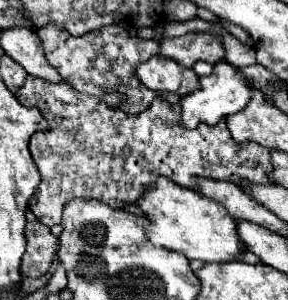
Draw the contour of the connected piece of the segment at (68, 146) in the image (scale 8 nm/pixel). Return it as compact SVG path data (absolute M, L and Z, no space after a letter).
M27 75L23 87L17 91L17 101L25 107L37 107L41 115L49 121L49 127L45 131L35 133L29 141L29 151L41 173L41 183L29 201L29 209L47 227L61 223L63 205L73 197L99 199L109 207L121 209L125 203L135 203L141 191L151 183L155 183L159 175L165 175L173 179L177 185L191 187L191 189L195 187L195 179L193 179L195 175L233 181L233 183L239 183L239 179L241 181L247 179L253 183L271 183L267 177L267 173L271 171L269 149L259 147L259 143L243 143L241 149L241 143L235 143L235 139L231 139L225 119L221 119L217 125L201 123L193 131L183 129L177 125L181 107L171 105L167 99L161 97L155 97L147 111L141 111L139 115L131 115L121 107L107 107L107 103L103 103L103 99L99 97L91 97L87 93L75 91L69 83L67 85L47 83L45 79L35 79Z

